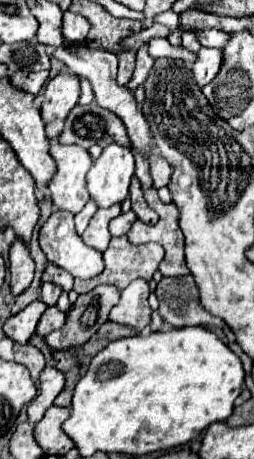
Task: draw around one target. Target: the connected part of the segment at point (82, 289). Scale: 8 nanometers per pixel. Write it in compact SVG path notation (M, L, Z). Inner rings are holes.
M112 237L108 249L104 251L104 271L98 275L98 277L92 277L92 279L74 279L74 291L76 293L88 293L92 291L94 287L102 285L102 283L110 283L110 285L116 285L118 289L124 289L128 287L134 279L138 277L144 277L144 279L153 279L159 283L162 279L161 273L158 271L158 265L160 261L164 259L164 249L162 245L156 245L156 243L144 243L144 245L132 245L128 241L128 237ZM155 273L155 274L154 274Z

